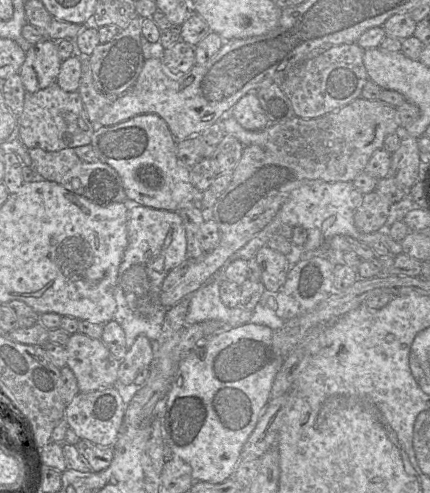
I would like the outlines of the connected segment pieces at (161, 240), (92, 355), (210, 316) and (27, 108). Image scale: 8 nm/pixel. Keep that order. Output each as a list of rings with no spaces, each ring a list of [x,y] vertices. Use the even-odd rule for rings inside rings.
[[[131,204],[128,211],[128,245],[119,267],[118,279],[115,286],[116,311],[113,320],[124,330],[126,347],[129,349],[135,339],[146,336],[155,342],[161,332],[166,310],[160,303],[162,283],[174,267],[187,259],[187,239],[185,227],[180,213],[163,209]]]
[[[76,332],[65,345],[66,366],[74,373],[80,392],[113,387],[118,381],[117,360],[101,339]]]
[[[211,279],[188,297],[189,307],[185,317],[186,325],[217,320],[230,327],[249,322],[253,310],[228,307],[221,298],[219,284],[222,279]]]
[[[55,82],[35,93],[26,93],[23,112],[18,117],[18,138],[28,148],[59,151],[91,143],[98,128],[90,121],[81,96],[77,91],[66,92]]]

